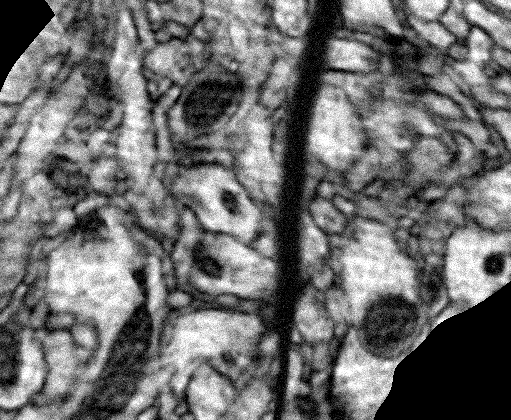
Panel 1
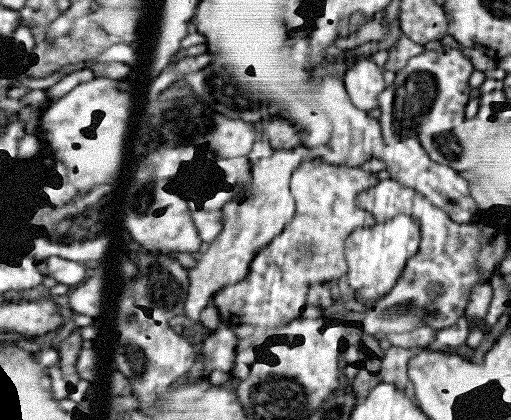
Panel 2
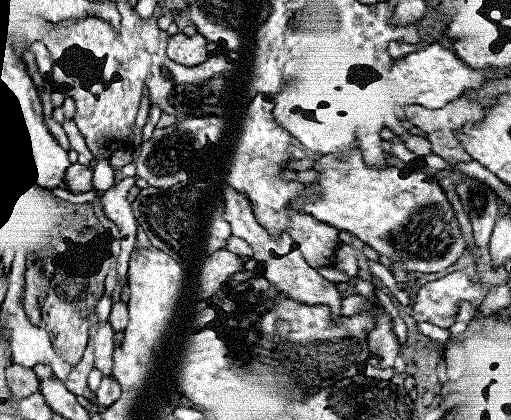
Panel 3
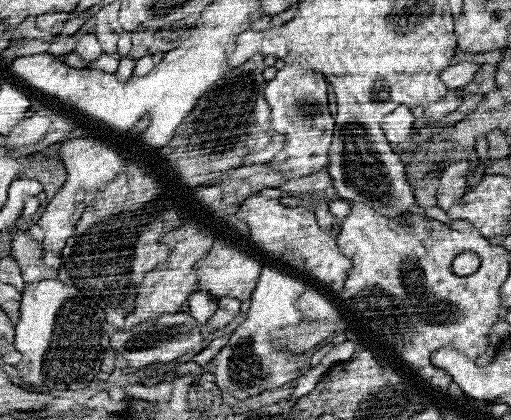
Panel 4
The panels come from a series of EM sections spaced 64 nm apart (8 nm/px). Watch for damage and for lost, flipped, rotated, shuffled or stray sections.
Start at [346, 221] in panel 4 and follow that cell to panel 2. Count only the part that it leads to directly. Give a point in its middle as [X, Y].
[454, 257]

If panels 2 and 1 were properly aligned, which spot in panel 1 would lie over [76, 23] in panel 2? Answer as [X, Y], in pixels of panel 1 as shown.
[5, 208]

